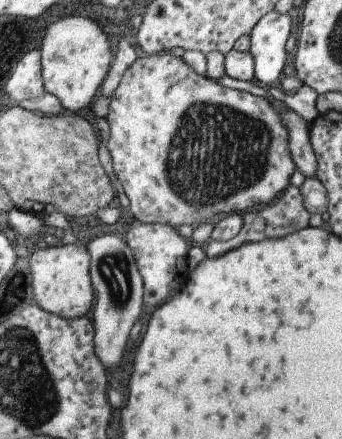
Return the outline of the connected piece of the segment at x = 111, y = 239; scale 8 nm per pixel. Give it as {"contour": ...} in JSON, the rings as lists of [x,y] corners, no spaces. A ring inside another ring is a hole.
{"contour":[[[70,231],[65,232],[65,243],[81,243],[87,245],[93,257],[92,274],[97,289],[97,303],[94,307],[94,317],[97,321],[97,355],[101,357],[107,369],[121,365],[133,325],[139,321],[145,309],[146,280],[140,270],[136,250],[130,245],[129,240],[119,235],[107,234],[93,239],[88,243],[79,240],[79,235]]]}

